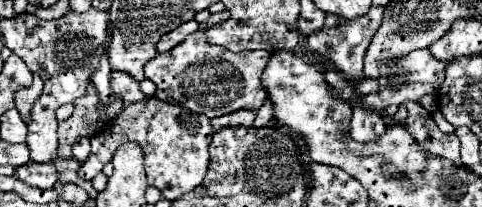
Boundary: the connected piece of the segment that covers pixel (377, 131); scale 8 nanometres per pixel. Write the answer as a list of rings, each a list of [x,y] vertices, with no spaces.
[[[361,106],[353,108],[353,118],[349,126],[351,138],[355,138],[357,142],[377,142],[385,134],[385,130],[387,126],[379,112]]]

